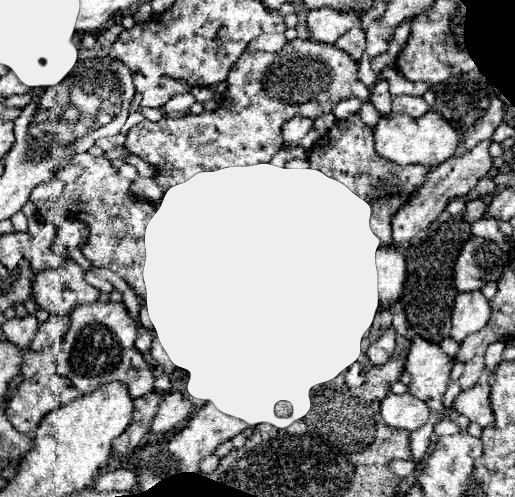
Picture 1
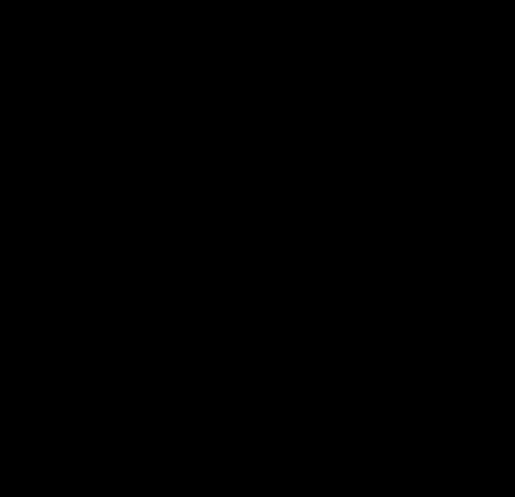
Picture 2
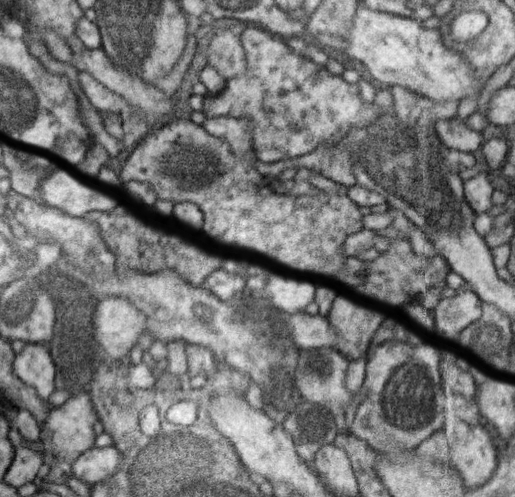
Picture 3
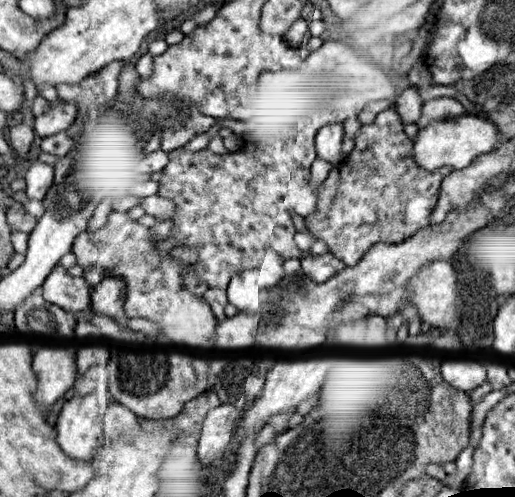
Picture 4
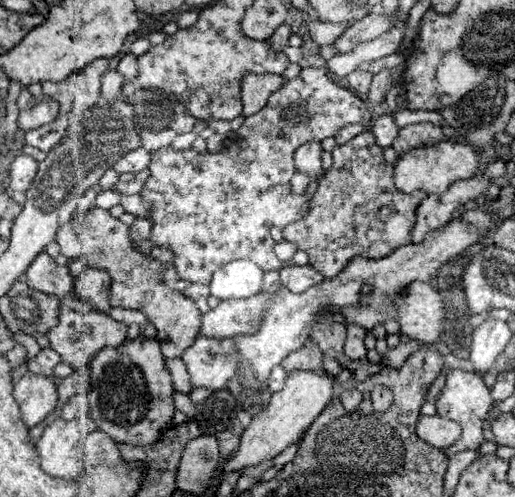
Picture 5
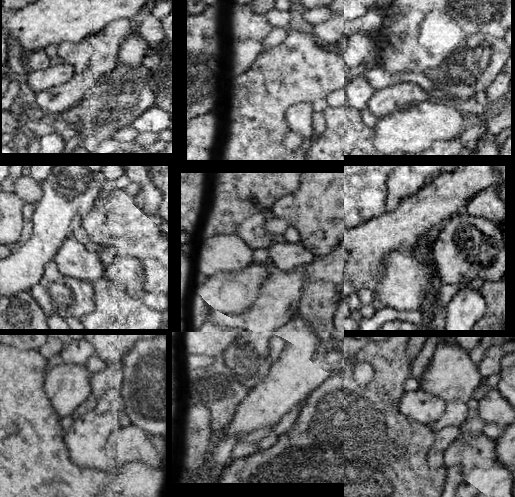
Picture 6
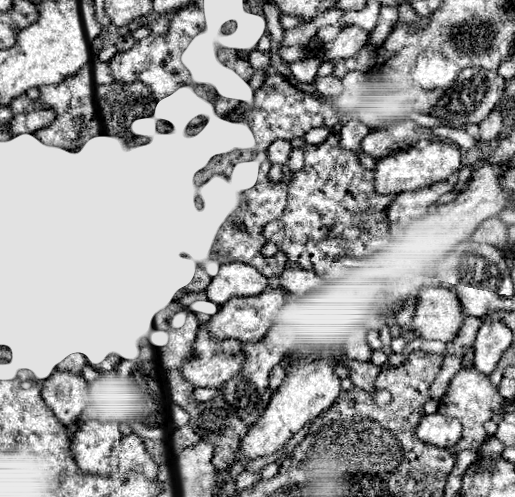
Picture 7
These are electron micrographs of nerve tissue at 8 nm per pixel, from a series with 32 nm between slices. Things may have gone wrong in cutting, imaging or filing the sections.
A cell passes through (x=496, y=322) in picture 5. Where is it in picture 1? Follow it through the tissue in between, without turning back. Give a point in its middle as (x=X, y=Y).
(x=471, y=312)

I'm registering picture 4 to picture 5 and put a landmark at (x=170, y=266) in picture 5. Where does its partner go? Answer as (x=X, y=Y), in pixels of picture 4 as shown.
(x=187, y=270)

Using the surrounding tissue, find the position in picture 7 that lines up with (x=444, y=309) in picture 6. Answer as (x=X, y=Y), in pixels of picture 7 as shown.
(x=471, y=339)

